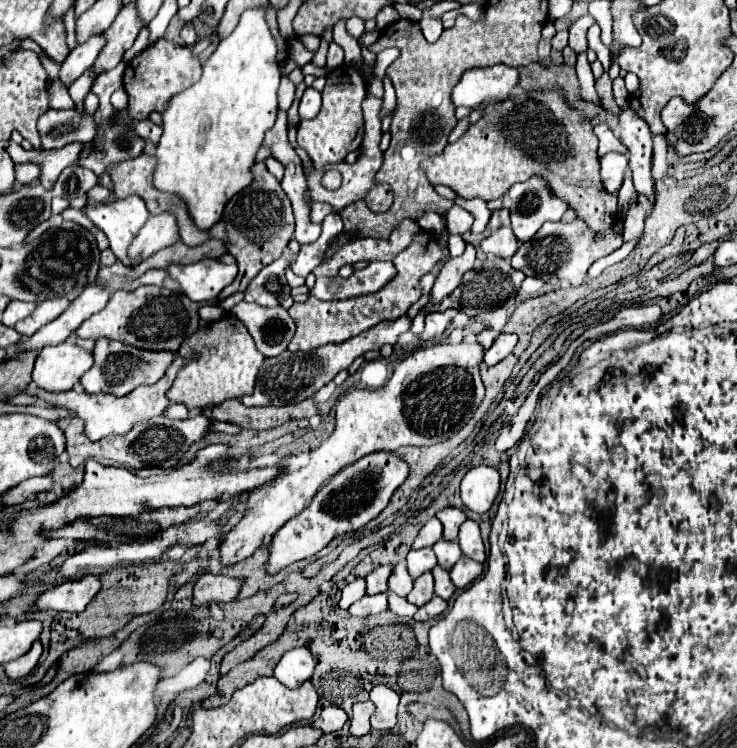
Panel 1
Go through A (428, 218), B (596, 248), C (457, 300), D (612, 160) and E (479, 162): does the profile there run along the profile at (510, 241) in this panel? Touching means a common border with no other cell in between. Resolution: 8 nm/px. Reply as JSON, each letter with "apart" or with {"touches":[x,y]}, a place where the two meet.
{"A":"apart","B":{"touches":[515,251]},"C":{"touches":[498,257]},"D":"apart","E":"apart"}

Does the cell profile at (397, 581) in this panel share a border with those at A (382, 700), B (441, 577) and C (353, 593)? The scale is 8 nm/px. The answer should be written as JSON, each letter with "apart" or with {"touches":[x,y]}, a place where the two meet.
{"A":"apart","B":"apart","C":"apart"}

